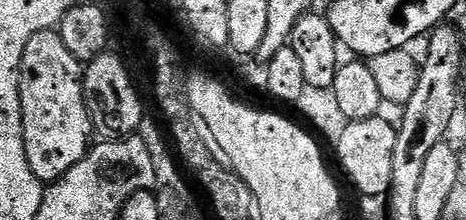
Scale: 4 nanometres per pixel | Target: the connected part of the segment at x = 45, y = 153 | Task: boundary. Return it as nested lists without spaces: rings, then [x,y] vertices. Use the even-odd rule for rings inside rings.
[[[56,29],[35,32],[35,36],[27,40],[19,92],[27,164],[31,164],[31,172],[42,184],[55,184],[85,158],[95,138],[93,122],[85,106],[82,63],[67,52],[67,44],[63,44]]]

